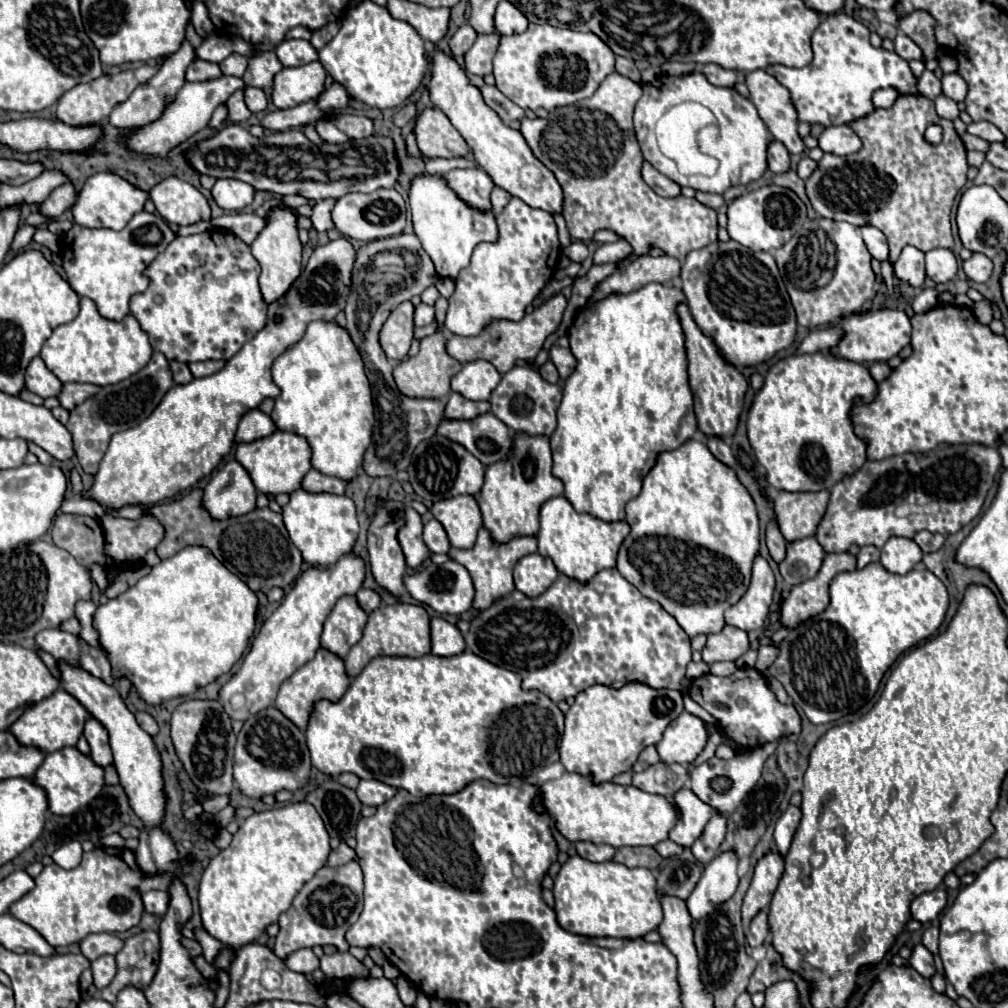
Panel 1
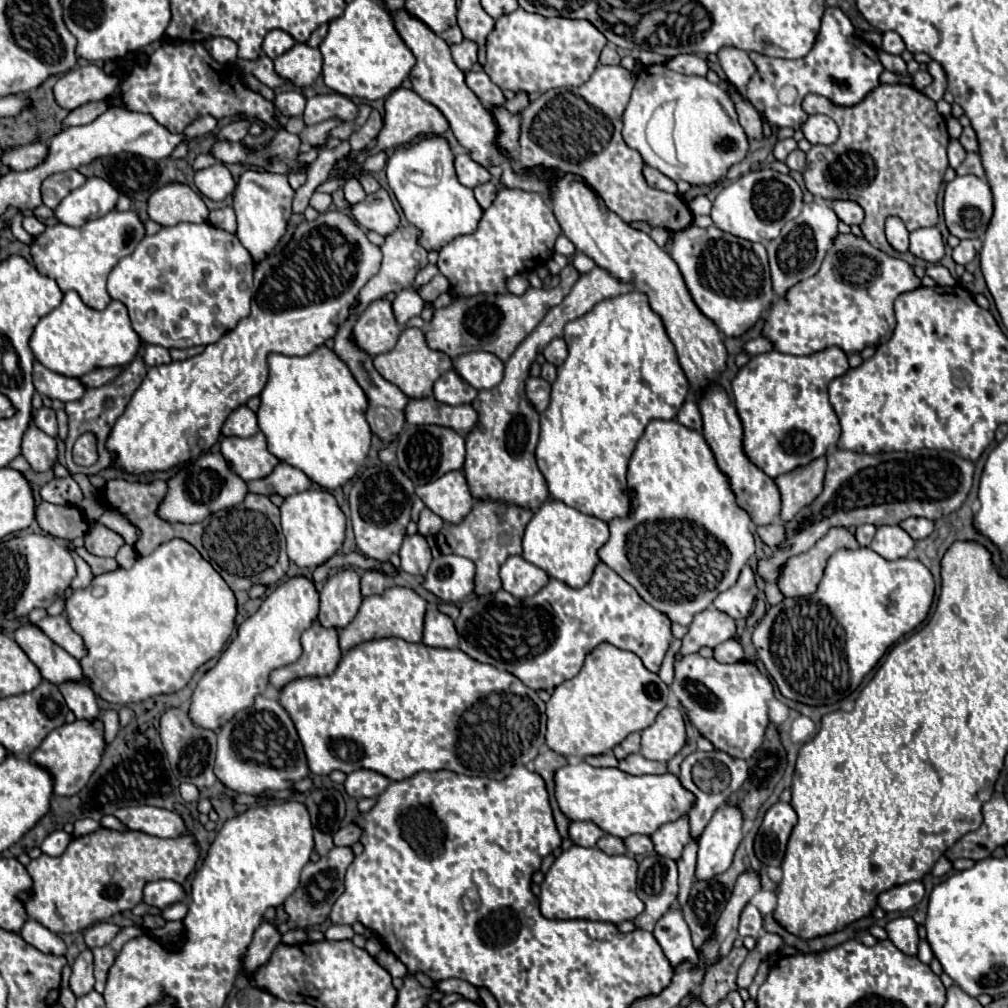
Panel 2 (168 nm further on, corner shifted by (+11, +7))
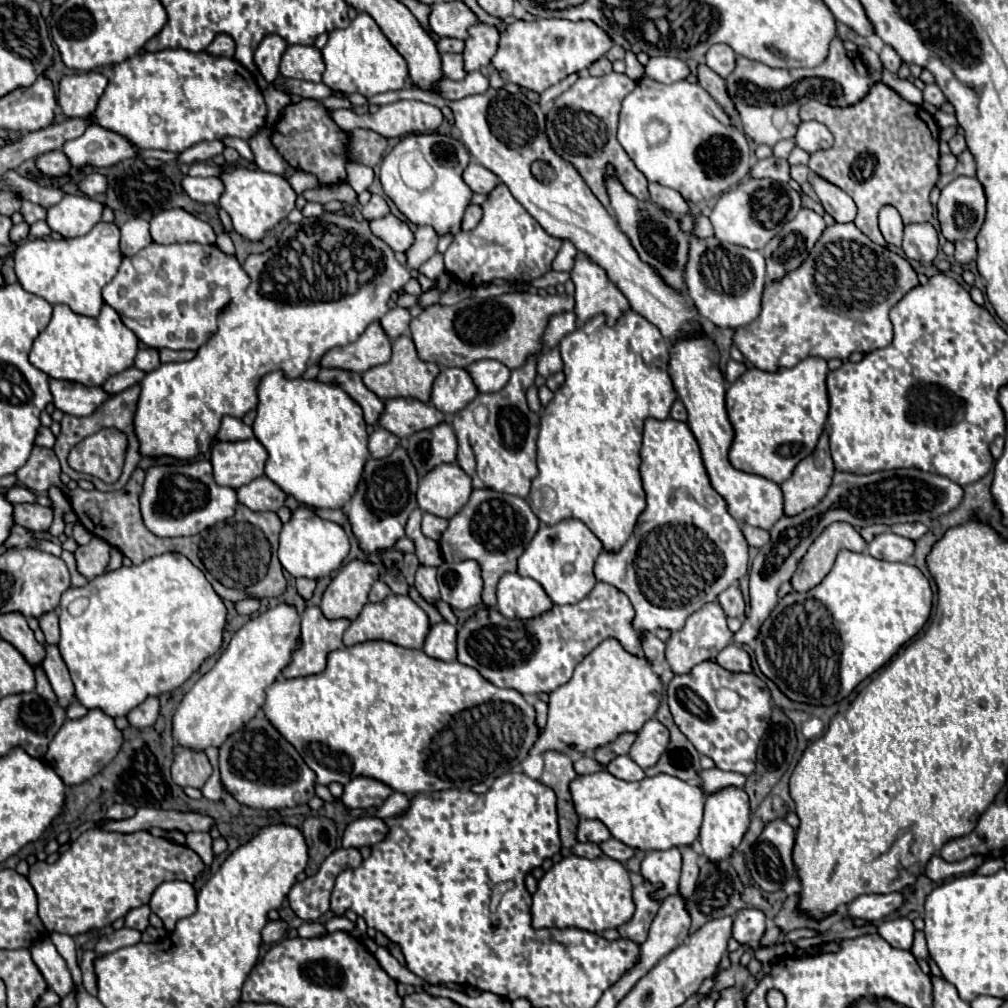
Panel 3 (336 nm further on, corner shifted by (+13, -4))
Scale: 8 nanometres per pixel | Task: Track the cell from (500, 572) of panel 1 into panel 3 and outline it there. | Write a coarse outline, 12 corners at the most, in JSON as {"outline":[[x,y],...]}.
{"outline":[[473,490],[439,546],[475,560],[483,604],[539,528],[527,500]]}

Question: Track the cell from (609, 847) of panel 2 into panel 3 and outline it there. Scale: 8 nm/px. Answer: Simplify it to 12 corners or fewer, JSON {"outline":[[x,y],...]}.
{"outline":[[575,844],[571,852],[583,858],[603,856],[597,844]]}

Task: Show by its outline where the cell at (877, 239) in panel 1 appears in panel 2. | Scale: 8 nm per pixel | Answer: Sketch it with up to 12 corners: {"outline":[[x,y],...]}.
{"outline":[[831,201],[847,225],[861,225],[863,209],[855,201]]}

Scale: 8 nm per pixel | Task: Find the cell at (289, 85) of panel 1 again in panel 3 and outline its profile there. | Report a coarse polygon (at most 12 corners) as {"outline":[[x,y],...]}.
{"outline":[[287,46],[279,74],[321,82],[325,64],[315,46]]}

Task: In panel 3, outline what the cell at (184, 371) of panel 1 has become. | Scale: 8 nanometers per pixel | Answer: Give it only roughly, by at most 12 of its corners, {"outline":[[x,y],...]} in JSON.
{"outline":[[145,348],[135,358],[135,368],[153,372],[159,368],[159,350]]}

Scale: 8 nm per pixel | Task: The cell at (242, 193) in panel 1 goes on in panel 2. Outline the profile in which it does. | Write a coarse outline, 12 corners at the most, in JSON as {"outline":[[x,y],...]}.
{"outline":[[223,163],[195,171],[195,187],[221,201],[235,189]]}

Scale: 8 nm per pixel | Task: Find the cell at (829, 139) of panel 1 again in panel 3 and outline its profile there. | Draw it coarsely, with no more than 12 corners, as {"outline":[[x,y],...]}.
{"outline":[[801,122],[793,140],[809,154],[833,146],[821,122]]}

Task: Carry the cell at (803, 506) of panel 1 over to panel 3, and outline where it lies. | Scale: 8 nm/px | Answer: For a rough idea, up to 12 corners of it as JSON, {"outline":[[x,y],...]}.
{"outline":[[827,432],[781,484],[785,516],[815,508],[835,468]]}

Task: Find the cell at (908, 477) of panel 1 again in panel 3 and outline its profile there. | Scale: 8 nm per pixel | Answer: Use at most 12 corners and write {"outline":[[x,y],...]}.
{"outline":[[919,468],[837,470],[811,510],[783,516],[749,570],[747,644],[809,546],[853,528],[931,520],[963,488]]}

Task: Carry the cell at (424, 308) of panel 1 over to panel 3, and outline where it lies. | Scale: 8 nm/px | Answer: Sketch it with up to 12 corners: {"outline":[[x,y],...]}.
{"outline":[[393,308],[381,318],[385,334],[395,340],[409,330],[407,308]]}

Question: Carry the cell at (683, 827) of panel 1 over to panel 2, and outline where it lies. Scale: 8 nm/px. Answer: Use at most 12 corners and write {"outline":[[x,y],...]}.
{"outline":[[681,817],[651,835],[655,853],[677,861],[689,843]]}

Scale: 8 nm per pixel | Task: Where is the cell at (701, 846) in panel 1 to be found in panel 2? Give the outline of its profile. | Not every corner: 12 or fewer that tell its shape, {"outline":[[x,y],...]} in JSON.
{"outline":[[697,841],[685,845],[679,869],[679,901],[687,903],[689,889],[695,881]]}

